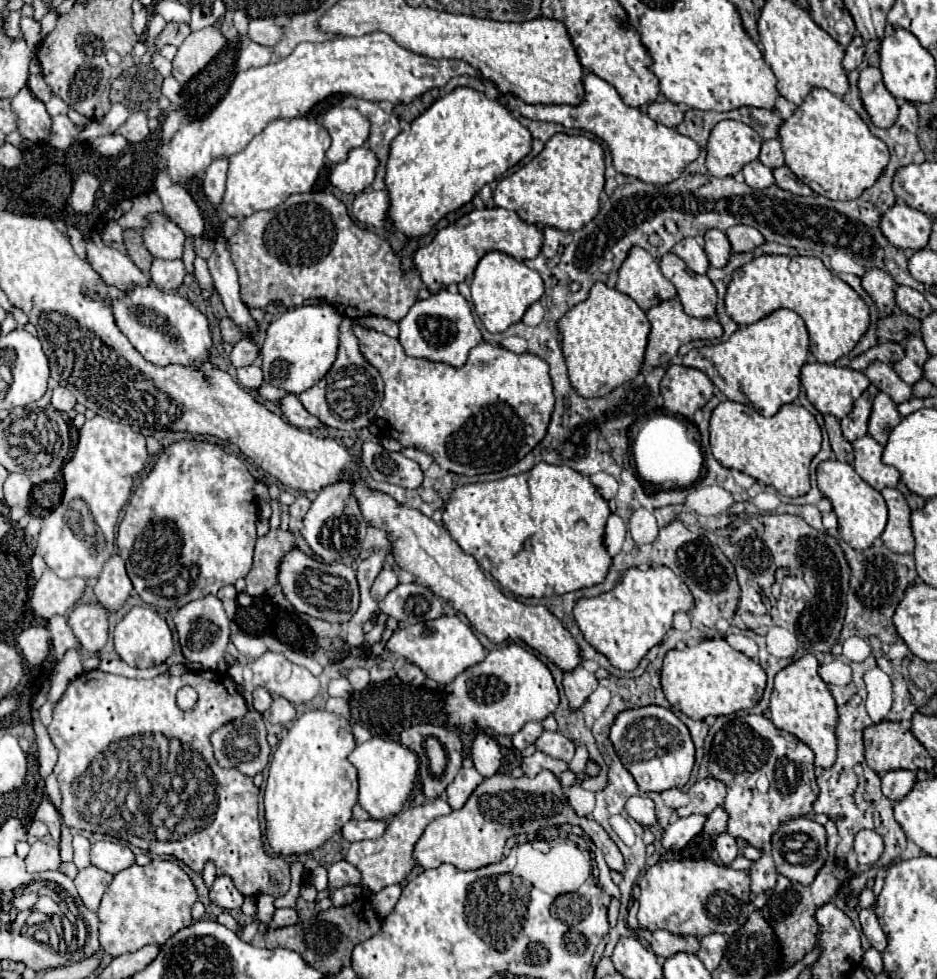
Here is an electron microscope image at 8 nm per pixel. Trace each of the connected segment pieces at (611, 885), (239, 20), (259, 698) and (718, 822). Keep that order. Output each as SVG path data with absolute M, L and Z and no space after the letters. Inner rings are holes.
M591 842L591 849L595 853L595 862L597 862L597 867L599 869L598 884L607 894L618 900L621 899L621 894L619 887L612 881L610 877L610 868L607 866L602 851L596 847Z
M236 10L236 14L234 14L234 26L238 28L240 41L243 40L246 32L248 32L248 24L250 24L250 18L248 18L246 10Z
M254 688L252 696L254 696L254 708L256 708L258 712L266 712L268 706L272 704L272 696L270 696L264 688Z
M716 808L716 810L708 816L704 832L708 832L710 836L718 836L718 834L722 834L722 832L726 832L726 830L728 830L728 814L726 814L724 808Z

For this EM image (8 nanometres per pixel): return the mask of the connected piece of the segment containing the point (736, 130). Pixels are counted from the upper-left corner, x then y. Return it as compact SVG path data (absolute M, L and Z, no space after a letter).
M722 120L708 138L706 168L716 178L734 176L760 154L762 138L746 124Z

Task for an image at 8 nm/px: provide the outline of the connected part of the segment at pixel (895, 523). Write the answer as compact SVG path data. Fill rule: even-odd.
M884 488L882 496L888 506L888 524L880 536L884 546L896 554L912 554L916 540L910 524L912 510L906 504L906 498L894 488Z

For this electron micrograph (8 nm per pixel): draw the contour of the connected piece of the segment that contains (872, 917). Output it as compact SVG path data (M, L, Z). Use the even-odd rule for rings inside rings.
M877 898L870 908L860 910L860 926L862 932L864 932L864 936L868 938L868 942L870 942L878 952L882 952L882 950L886 948L886 936L884 936L880 924L878 924L878 918L876 918L876 902Z

